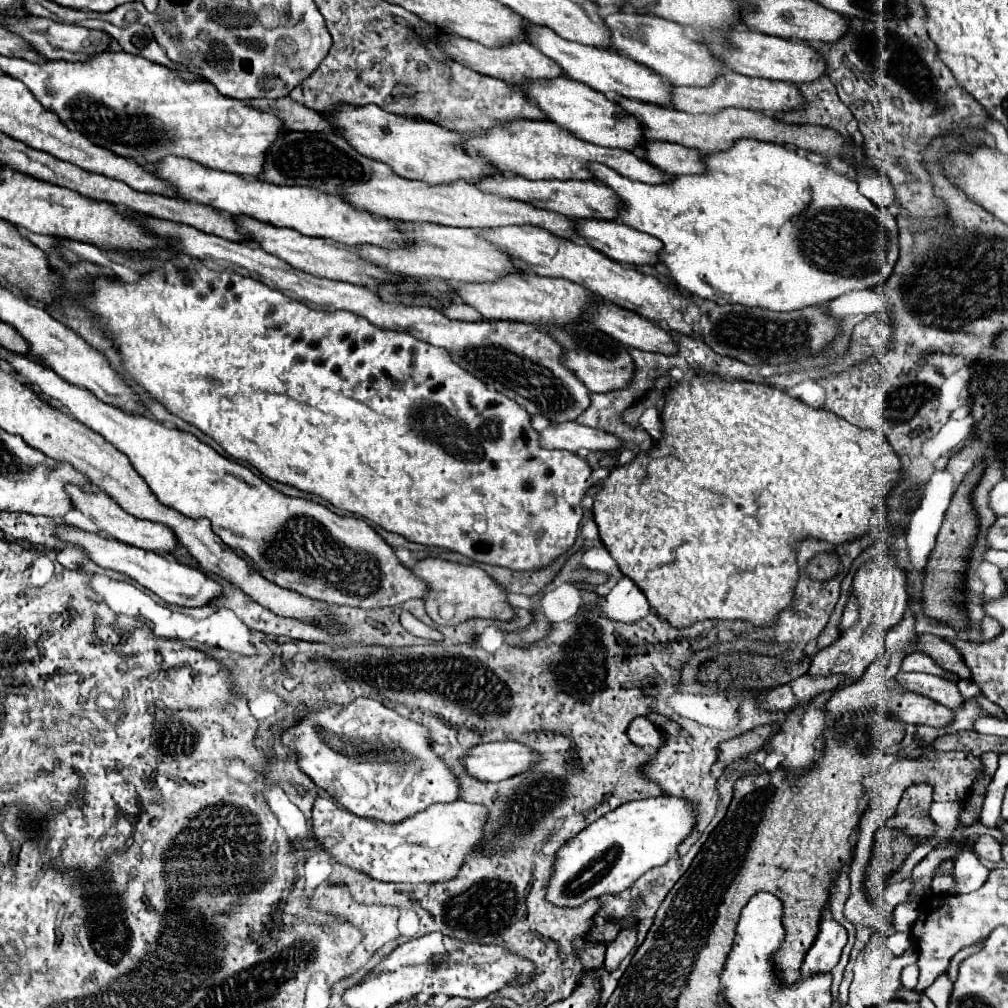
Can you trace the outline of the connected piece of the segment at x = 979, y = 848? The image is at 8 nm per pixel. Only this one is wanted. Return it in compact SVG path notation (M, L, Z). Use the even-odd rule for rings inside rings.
M982 835L976 845L974 845L976 853L992 863L998 863L1002 859L1002 853L1000 853L1000 843L992 837L992 835Z

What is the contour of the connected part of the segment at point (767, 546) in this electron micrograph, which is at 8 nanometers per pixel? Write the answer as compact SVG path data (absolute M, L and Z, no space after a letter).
M694 373L688 381L680 381L676 387L668 389L668 401L666 401L664 407L662 407L660 423L662 423L662 437L660 437L660 439L654 439L654 447L652 447L650 451L636 455L636 457L634 457L630 463L626 463L626 465L618 463L618 465L614 465L614 467L610 469L608 477L606 477L606 479L602 481L602 485L600 485L600 491L594 493L594 509L592 509L592 511L594 511L594 521L596 521L596 525L598 525L598 531L600 531L600 539L602 539L602 543L606 545L608 553L612 555L612 559L618 563L620 571L622 571L626 577L630 577L630 579L644 591L648 603L650 603L650 605L656 609L656 613L662 615L672 627L686 627L686 625L692 625L692 623L698 621L698 619L744 619L744 621L750 621L750 623L758 625L758 627L768 625L768 623L774 621L774 617L776 617L782 609L786 609L786 607L790 605L792 595L794 595L792 589L794 589L796 577L798 577L798 565L796 565L796 557L794 557L794 541L806 539L806 537L816 537L816 539L824 539L824 541L828 541L828 543L840 545L840 543L844 543L844 541L848 541L848 539L856 539L856 537L868 533L868 531L874 529L874 527L876 527L876 529L884 529L884 525L886 525L886 515L884 515L884 511L882 511L882 509L884 509L884 497L886 497L886 493L890 491L890 487L900 479L900 461L898 461L896 453L892 451L892 447L888 445L888 441L886 441L886 437L884 437L882 433L872 433L872 431L858 429L858 427L850 425L846 419L840 419L838 415L834 415L832 411L828 411L828 409L816 409L816 407L812 407L812 405L808 405L808 403L804 403L804 401L800 401L800 399L796 399L796 397L790 397L786 391L782 391L782 389L778 389L778 387L772 387L772 385L766 385L766 383L742 381L742 379L740 379L740 381L728 381L728 379L724 379L724 377L716 377L716 373L708 373L708 375Z

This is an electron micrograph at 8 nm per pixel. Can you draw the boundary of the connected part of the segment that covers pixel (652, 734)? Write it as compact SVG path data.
M636 717L630 721L626 735L632 743L636 745L652 745L652 747L660 747L664 743L662 733L658 731L658 727L654 727L646 717Z

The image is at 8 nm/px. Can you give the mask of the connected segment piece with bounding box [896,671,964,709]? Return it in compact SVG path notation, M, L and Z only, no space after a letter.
M900 671L896 675L896 681L908 689L908 691L914 691L914 693L920 693L920 695L926 695L950 709L958 707L964 703L964 699L960 697L958 693L958 687L956 683L948 681L948 679L942 679L942 677L936 677L936 675L928 675L928 673L904 673Z

